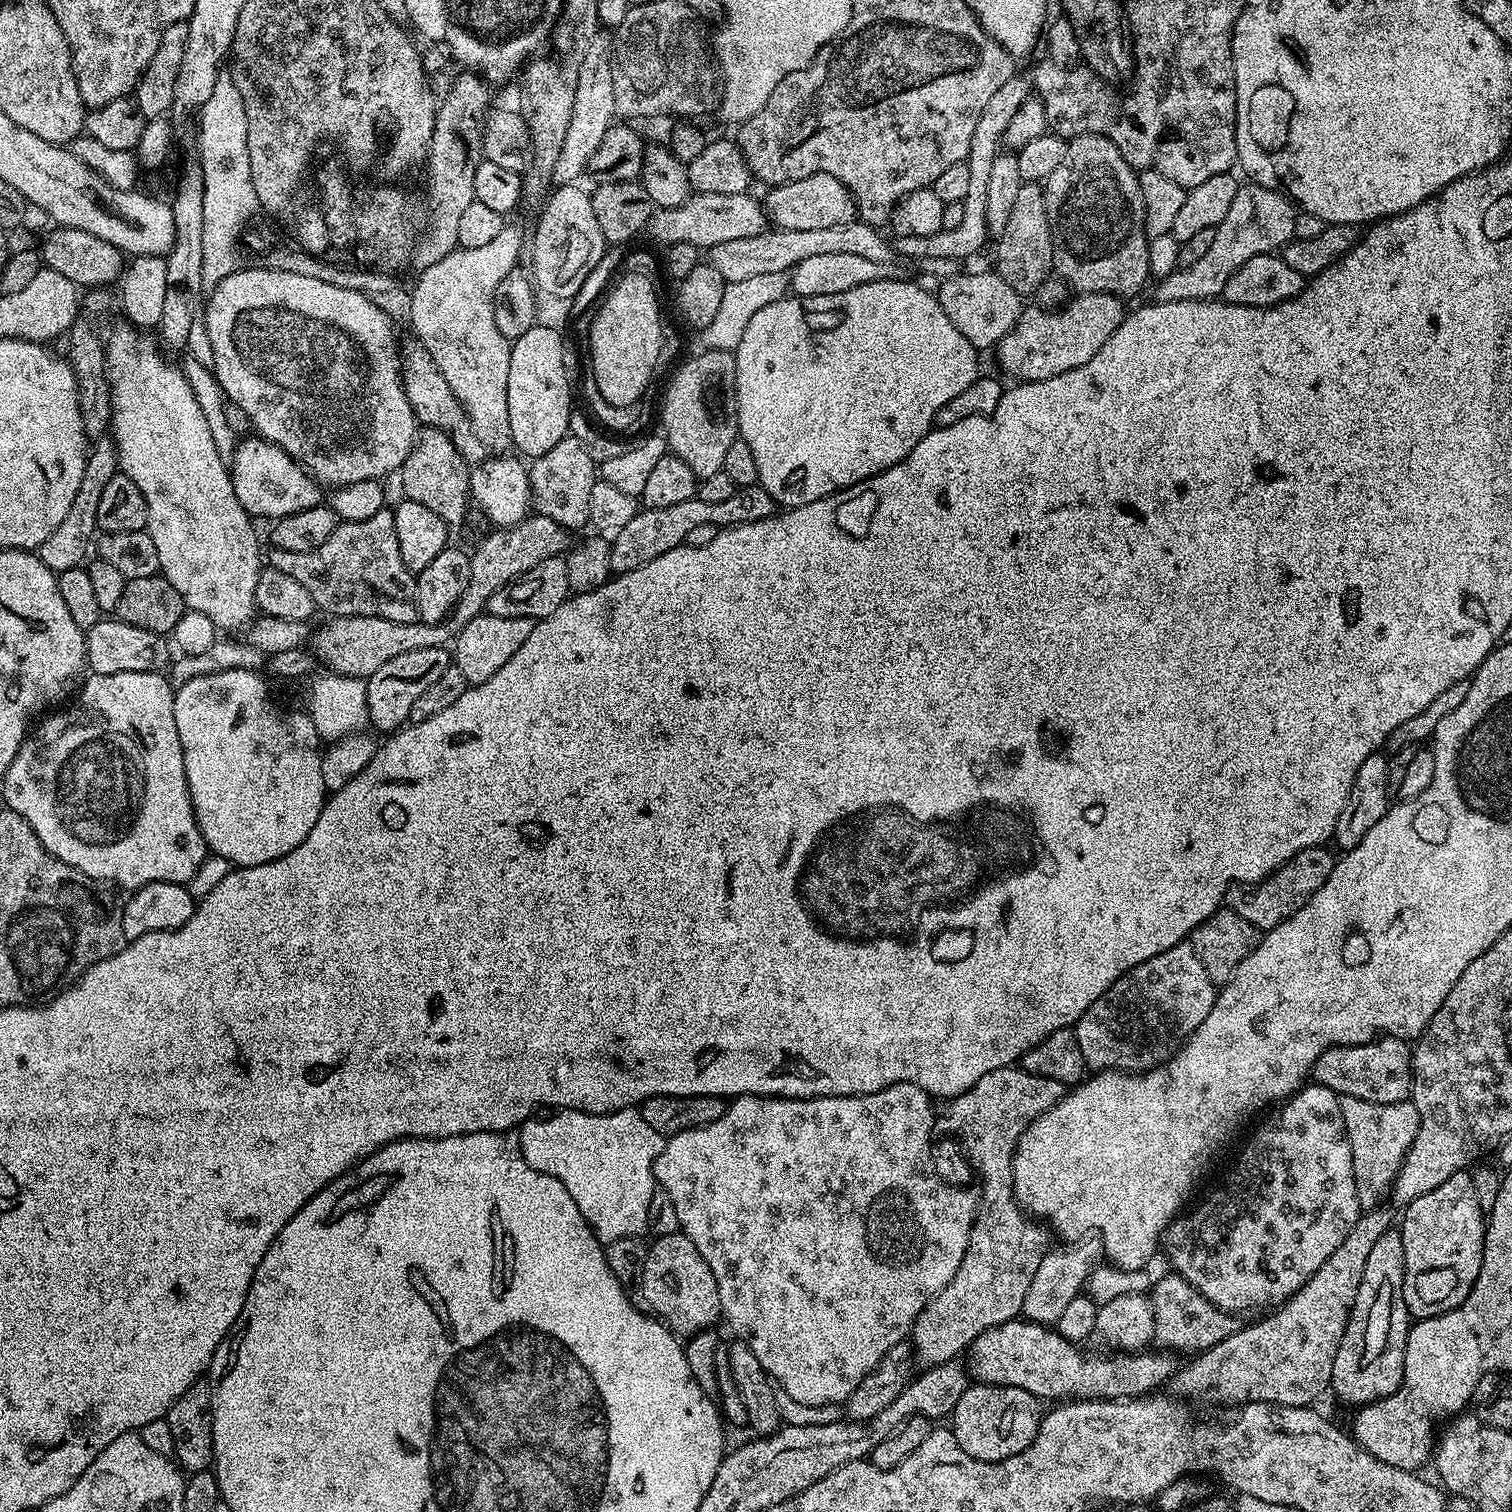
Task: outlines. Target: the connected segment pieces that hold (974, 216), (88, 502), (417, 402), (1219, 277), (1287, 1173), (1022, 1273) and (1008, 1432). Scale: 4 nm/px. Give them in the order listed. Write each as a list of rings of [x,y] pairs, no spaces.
[[[1014,74],[1010,82],[1005,82],[998,91],[991,96],[986,110],[982,110],[982,118],[978,118],[978,126],[974,126],[974,138],[970,138],[970,154],[967,158],[967,166],[970,170],[970,194],[964,199],[964,213],[962,222],[958,226],[946,228],[934,233],[933,236],[896,236],[894,248],[897,253],[904,256],[917,256],[917,261],[923,262],[926,258],[950,258],[957,262],[963,262],[967,256],[972,256],[984,243],[990,240],[988,227],[986,226],[986,194],[983,192],[984,183],[990,178],[990,162],[998,155],[1002,148],[1004,131],[1014,118],[1014,114],[1030,98],[1028,92],[1028,80],[1021,74]]]
[[[109,435],[97,437],[89,451],[86,470],[83,471],[81,485],[74,496],[73,505],[62,520],[61,526],[38,549],[38,555],[48,569],[57,574],[66,570],[79,568],[85,563],[85,556],[90,552],[93,538],[97,533],[96,518],[99,499],[110,478],[117,475],[119,460],[116,454],[116,445]]]
[[[415,338],[403,341],[402,375],[406,398],[410,402],[412,413],[416,415],[416,419],[421,425],[437,428],[446,433],[454,442],[454,446],[458,446],[458,450],[465,460],[469,462],[475,462],[486,456],[486,450],[482,446],[482,442],[478,442],[466,410],[458,402],[454,390],[450,390],[450,382],[446,382],[446,378],[442,378],[442,370],[438,370],[434,358],[430,358],[428,351]]]
[[[1255,182],[1241,183],[1226,218],[1222,218],[1215,229],[1210,250],[1206,250],[1205,256],[1198,258],[1196,264],[1187,265],[1186,270],[1180,270],[1184,272],[1170,273],[1157,286],[1155,299],[1165,304],[1175,300],[1211,300],[1219,297],[1226,282],[1230,282],[1230,276],[1240,266],[1250,262],[1250,258],[1258,258],[1258,254],[1267,252],[1279,253],[1284,245],[1292,243],[1296,213],[1293,201],[1283,192]]]
[[[1312,1082],[1276,1110],[1245,1146],[1220,1208],[1216,1204],[1189,1207],[1173,1220],[1162,1241],[1163,1247],[1168,1247],[1171,1271],[1195,1286],[1221,1312],[1241,1314],[1255,1308],[1272,1310],[1283,1304],[1342,1246],[1362,1214],[1337,1092]]]
[[[1013,1066],[1011,1068],[999,1068],[998,1070],[990,1070],[990,1074],[982,1074],[982,1078],[978,1078],[978,1082],[974,1082],[974,1086],[970,1086],[970,1090],[966,1090],[960,1096],[951,1097],[948,1108],[948,1113],[944,1117],[937,1119],[934,1124],[935,1131],[943,1134],[945,1137],[951,1138],[959,1144],[963,1149],[964,1155],[968,1159],[974,1169],[975,1175],[980,1178],[980,1188],[978,1187],[978,1207],[976,1210],[976,1223],[973,1224],[970,1230],[970,1242],[966,1246],[966,1254],[962,1258],[962,1266],[958,1266],[958,1274],[954,1274],[954,1278],[950,1278],[950,1282],[944,1287],[937,1296],[927,1304],[922,1310],[922,1314],[918,1314],[918,1318],[914,1322],[910,1333],[910,1344],[916,1352],[920,1355],[921,1365],[935,1366],[938,1364],[945,1364],[948,1360],[956,1360],[960,1355],[967,1353],[968,1349],[972,1347],[972,1343],[978,1338],[978,1334],[982,1334],[986,1330],[990,1330],[994,1326],[1002,1326],[1008,1320],[1015,1320],[1021,1315],[1023,1310],[1023,1302],[1026,1298],[1026,1290],[1030,1287],[1030,1282],[1034,1282],[1034,1273],[1038,1270],[1038,1262],[1042,1262],[1045,1252],[1049,1251],[1050,1243],[1048,1244],[1048,1236],[1050,1232],[1043,1223],[1037,1222],[1033,1217],[1029,1216],[1020,1203],[1016,1200],[1016,1191],[1012,1185],[1012,1159],[1016,1153],[1018,1142],[1022,1138],[1022,1134],[1030,1126],[1030,1122],[1034,1122],[1034,1118],[1038,1118],[1046,1110],[1050,1110],[1050,1106],[1054,1106],[1061,1098],[1063,1098],[1066,1091],[1065,1085],[1058,1083],[1054,1078],[1038,1078],[1038,1074],[1030,1074],[1025,1068]]]
[[[976,1382],[958,1398],[958,1406],[954,1406],[950,1417],[950,1430],[970,1458],[992,1464],[1029,1448],[1040,1429],[1041,1415],[1041,1401],[1026,1390]]]

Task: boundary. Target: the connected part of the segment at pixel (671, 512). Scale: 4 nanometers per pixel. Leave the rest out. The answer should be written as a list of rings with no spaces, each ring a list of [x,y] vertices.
[[[759,484],[737,488],[734,498],[726,498],[726,502],[702,502],[694,499],[678,502],[675,506],[644,508],[637,511],[630,522],[626,522],[622,531],[615,533],[611,541],[610,566],[616,574],[638,570],[638,566],[646,566],[646,562],[658,558],[658,554],[666,554],[666,550],[679,548],[684,543],[686,534],[691,534],[698,526],[714,523],[719,529],[735,528],[736,525],[746,522],[762,522],[777,515],[777,512],[776,500],[770,498],[770,494],[766,494],[766,490]]]

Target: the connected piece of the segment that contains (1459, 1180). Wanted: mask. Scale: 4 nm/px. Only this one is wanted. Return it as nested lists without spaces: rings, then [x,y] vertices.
[[[1467,1171],[1456,1172],[1442,1186],[1414,1198],[1403,1209],[1404,1221],[1398,1224],[1404,1247],[1404,1301],[1409,1317],[1425,1320],[1449,1312],[1470,1294],[1482,1266],[1486,1214],[1479,1208],[1475,1182]]]

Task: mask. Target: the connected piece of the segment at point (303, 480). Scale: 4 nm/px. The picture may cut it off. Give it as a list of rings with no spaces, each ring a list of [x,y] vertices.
[[[241,439],[230,457],[234,494],[249,516],[265,516],[268,522],[275,522],[281,516],[294,514],[298,510],[310,510],[322,503],[320,485],[290,458],[290,454],[268,440],[251,439]]]

